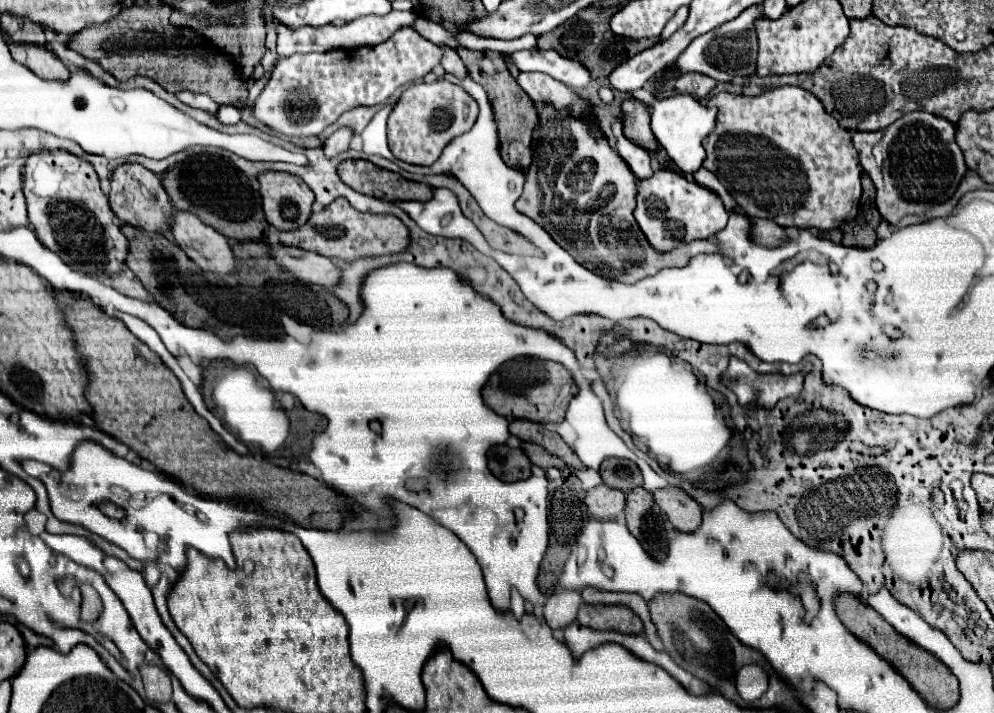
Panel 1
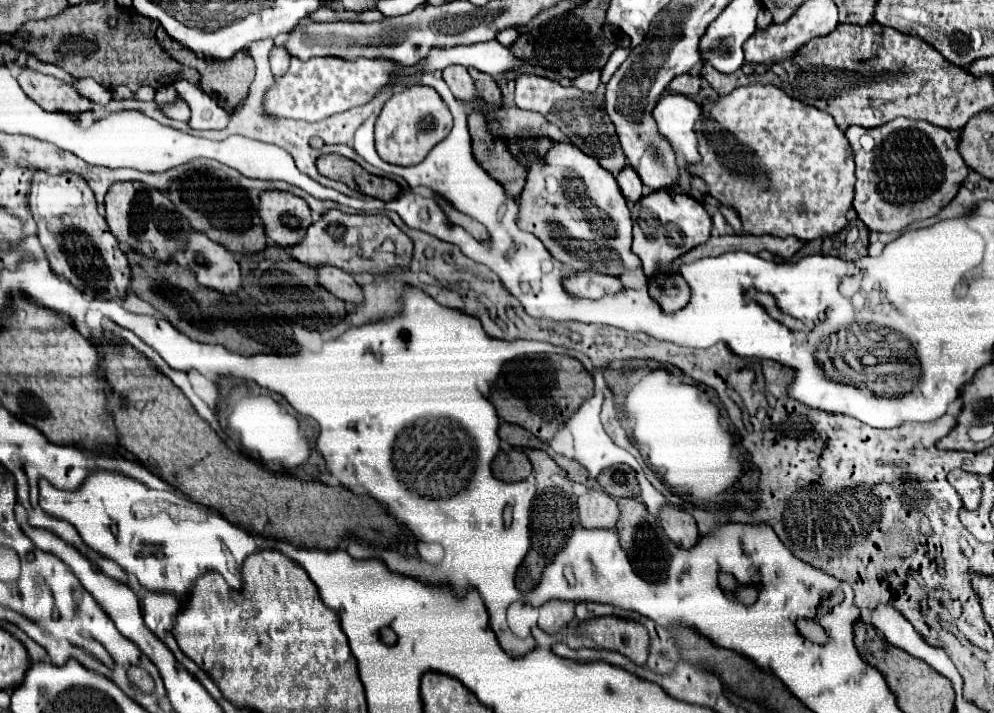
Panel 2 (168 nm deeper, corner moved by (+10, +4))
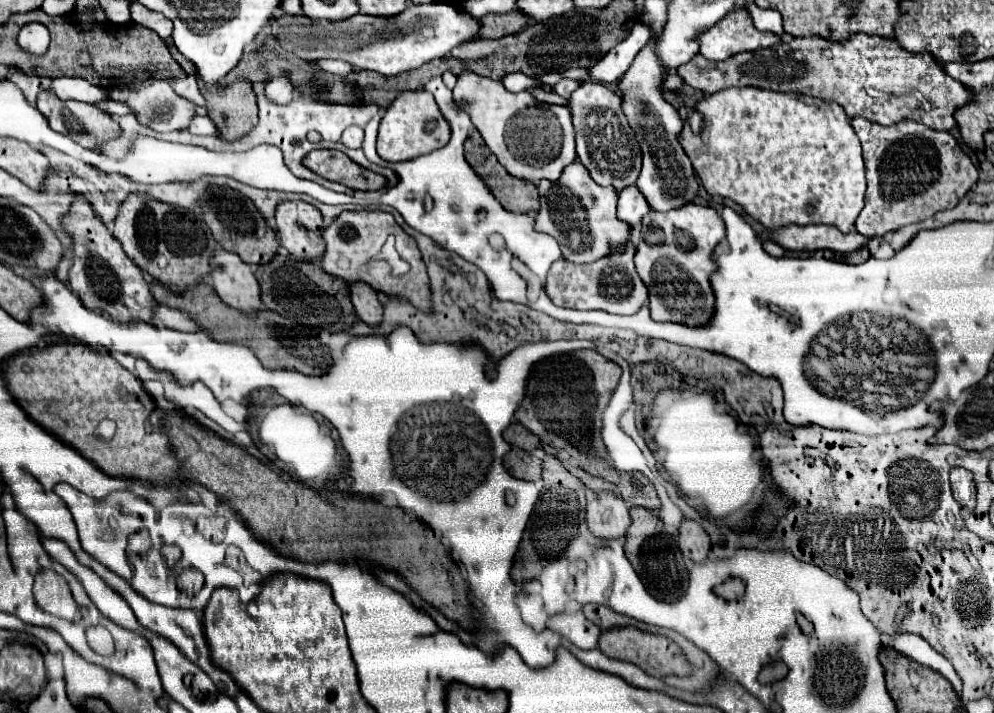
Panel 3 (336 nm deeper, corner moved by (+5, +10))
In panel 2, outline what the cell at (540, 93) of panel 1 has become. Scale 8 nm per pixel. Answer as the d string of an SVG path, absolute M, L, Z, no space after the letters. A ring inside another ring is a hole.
M520 74L516 78L516 106L524 110L540 112L548 118L548 122L556 124L570 140L580 148L582 152L590 154L600 162L602 168L616 174L628 166L628 158L620 146L616 128L610 120L610 116L604 110L604 104L596 100L594 94L584 94L576 88L564 88L558 82L552 82L548 78Z

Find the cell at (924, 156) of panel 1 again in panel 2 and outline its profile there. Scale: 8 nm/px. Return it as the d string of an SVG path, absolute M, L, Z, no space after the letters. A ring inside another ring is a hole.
M896 118L872 130L850 126L846 138L856 154L854 210L858 220L872 232L900 232L916 220L936 216L954 200L970 170L952 134L928 122ZM864 132L876 142L870 152L858 150L858 138Z

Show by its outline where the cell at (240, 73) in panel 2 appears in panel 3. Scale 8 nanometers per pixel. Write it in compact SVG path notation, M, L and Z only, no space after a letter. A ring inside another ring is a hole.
M201 78L195 80L205 98L205 108L225 140L237 140L257 124L257 102L251 82L235 78L231 84L217 82L209 86Z

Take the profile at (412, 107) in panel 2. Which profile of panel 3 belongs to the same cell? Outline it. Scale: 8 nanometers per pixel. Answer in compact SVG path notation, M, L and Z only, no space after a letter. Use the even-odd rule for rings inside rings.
M407 90L401 92L387 108L377 136L377 154L387 162L411 160L443 148L451 138L451 126L441 114L435 98L427 90Z

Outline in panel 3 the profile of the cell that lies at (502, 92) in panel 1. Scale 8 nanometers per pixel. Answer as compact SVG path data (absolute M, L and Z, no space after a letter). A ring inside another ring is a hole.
M477 130L471 132L471 136L465 142L465 158L473 166L473 170L487 182L495 198L511 212L529 212L537 210L537 188L531 182L513 178L495 158L495 154L489 152L485 146L481 134Z

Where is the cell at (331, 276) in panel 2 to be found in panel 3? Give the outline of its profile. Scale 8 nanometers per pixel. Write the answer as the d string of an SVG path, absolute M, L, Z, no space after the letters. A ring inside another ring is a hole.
M351 282L349 290L351 290L351 302L355 306L357 316L371 326L379 324L383 316L383 306L377 298L377 292L365 282Z

